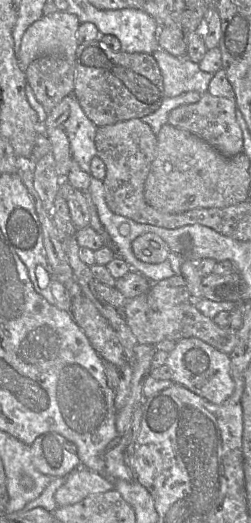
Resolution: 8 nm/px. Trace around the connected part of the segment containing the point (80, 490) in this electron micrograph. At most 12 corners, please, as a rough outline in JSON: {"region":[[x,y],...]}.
{"region":[[79,467],[57,490],[58,507],[115,489],[103,475]]}

